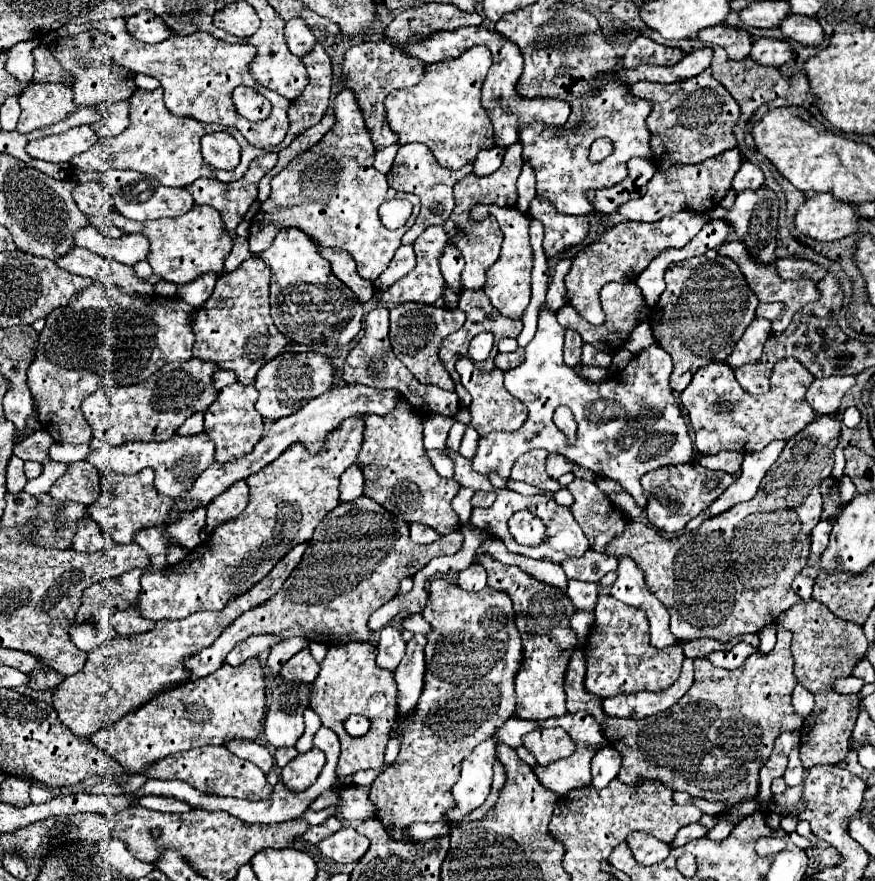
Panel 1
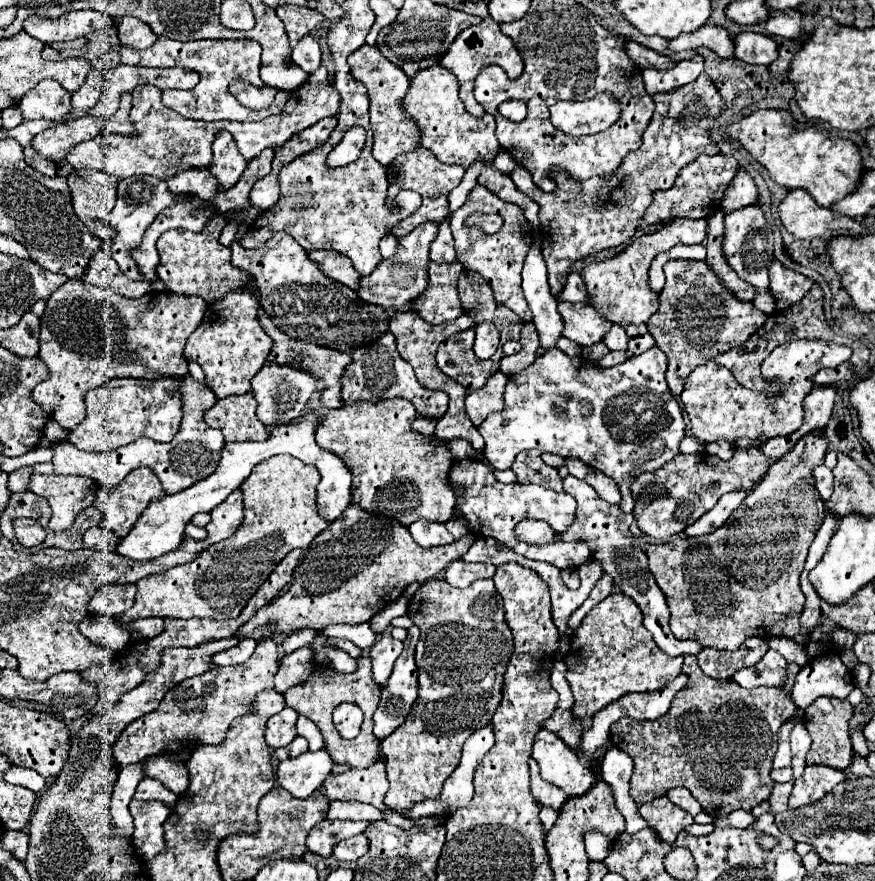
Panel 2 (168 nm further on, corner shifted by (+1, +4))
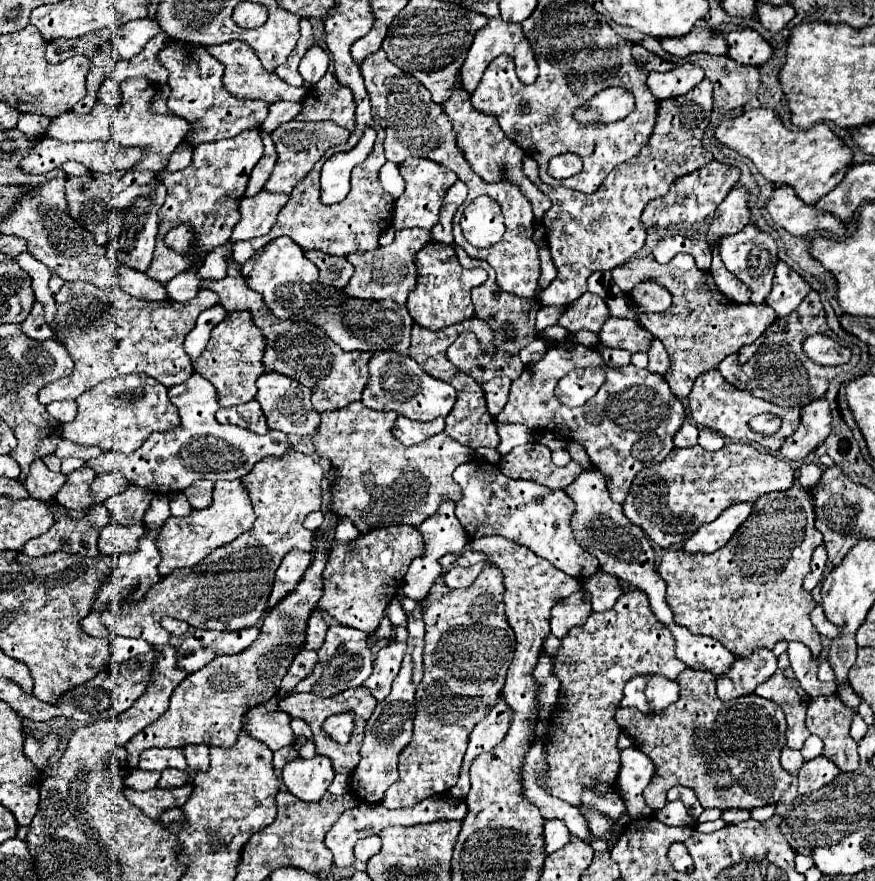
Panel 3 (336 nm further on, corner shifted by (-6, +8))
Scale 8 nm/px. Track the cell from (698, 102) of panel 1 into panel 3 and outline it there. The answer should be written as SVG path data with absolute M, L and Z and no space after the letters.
M703 79L693 91L679 99L663 99L649 143L629 161L617 165L595 193L581 193L569 187L551 187L537 175L537 163L531 157L523 159L523 173L551 199L551 209L543 217L547 243L551 249L557 277L543 291L543 305L563 307L579 299L587 291L587 279L595 271L611 271L625 263L645 243L645 227L641 213L649 201L667 195L675 179L707 165L713 159L703 147L703 135L713 111L713 85Z

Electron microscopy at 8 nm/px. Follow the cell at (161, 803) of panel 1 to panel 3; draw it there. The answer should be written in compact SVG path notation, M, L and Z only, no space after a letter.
M131 769L129 777L125 779L125 785L135 791L151 791L157 787L161 773L159 771L143 771L143 769Z

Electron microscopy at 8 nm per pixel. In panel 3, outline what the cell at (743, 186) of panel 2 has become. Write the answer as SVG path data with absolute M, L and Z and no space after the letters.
M737 185L735 189L731 189L727 199L717 207L713 225L709 227L707 233L707 243L711 243L713 247L715 241L723 239L725 235L733 235L735 231L741 231L749 221L751 221L749 189Z

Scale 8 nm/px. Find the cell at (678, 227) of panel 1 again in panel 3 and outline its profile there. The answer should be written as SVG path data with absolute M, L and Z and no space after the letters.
M647 279L645 283L639 283L631 291L631 299L641 311L661 313L667 307L671 307L671 293L653 279Z

